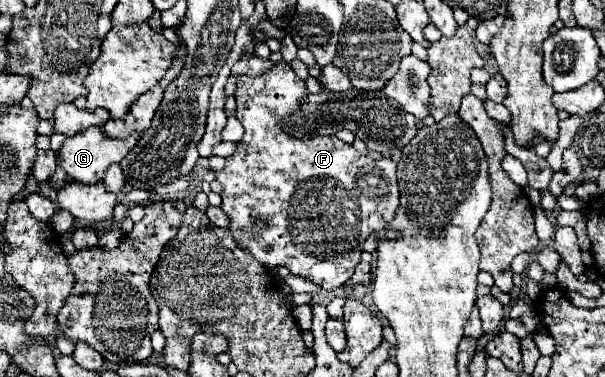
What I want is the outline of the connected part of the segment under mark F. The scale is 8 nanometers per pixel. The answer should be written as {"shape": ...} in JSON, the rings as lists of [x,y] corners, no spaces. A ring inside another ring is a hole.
{"shape":[[[285,62],[273,64],[273,68],[261,76],[237,76],[235,116],[245,128],[245,136],[237,144],[235,156],[229,156],[225,168],[215,176],[223,186],[221,208],[231,220],[235,240],[243,248],[247,248],[267,268],[283,264],[295,276],[311,280],[325,290],[337,290],[353,276],[365,238],[383,230],[399,206],[395,162],[363,156],[337,136],[307,134],[305,138],[297,138],[287,134],[281,124],[285,118],[301,110],[301,100],[305,96],[309,96],[305,80],[301,80]],[[257,218],[267,222],[263,230],[253,228]]]}

